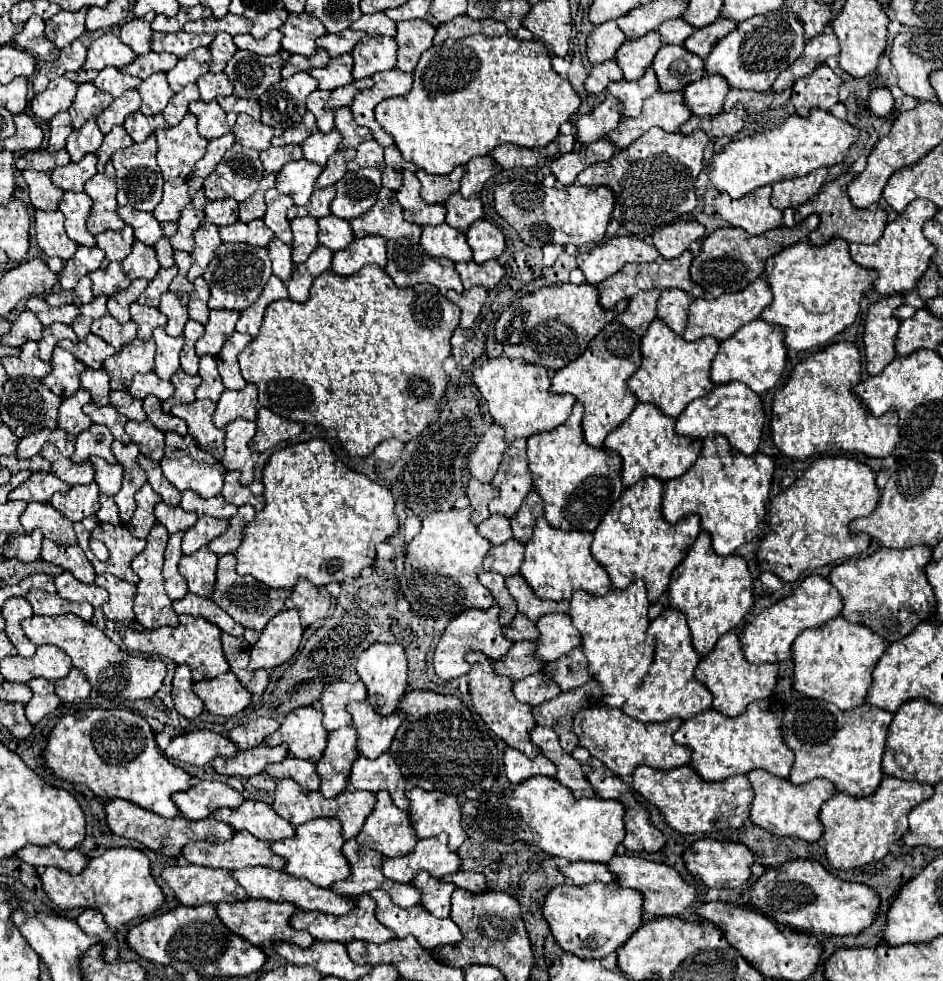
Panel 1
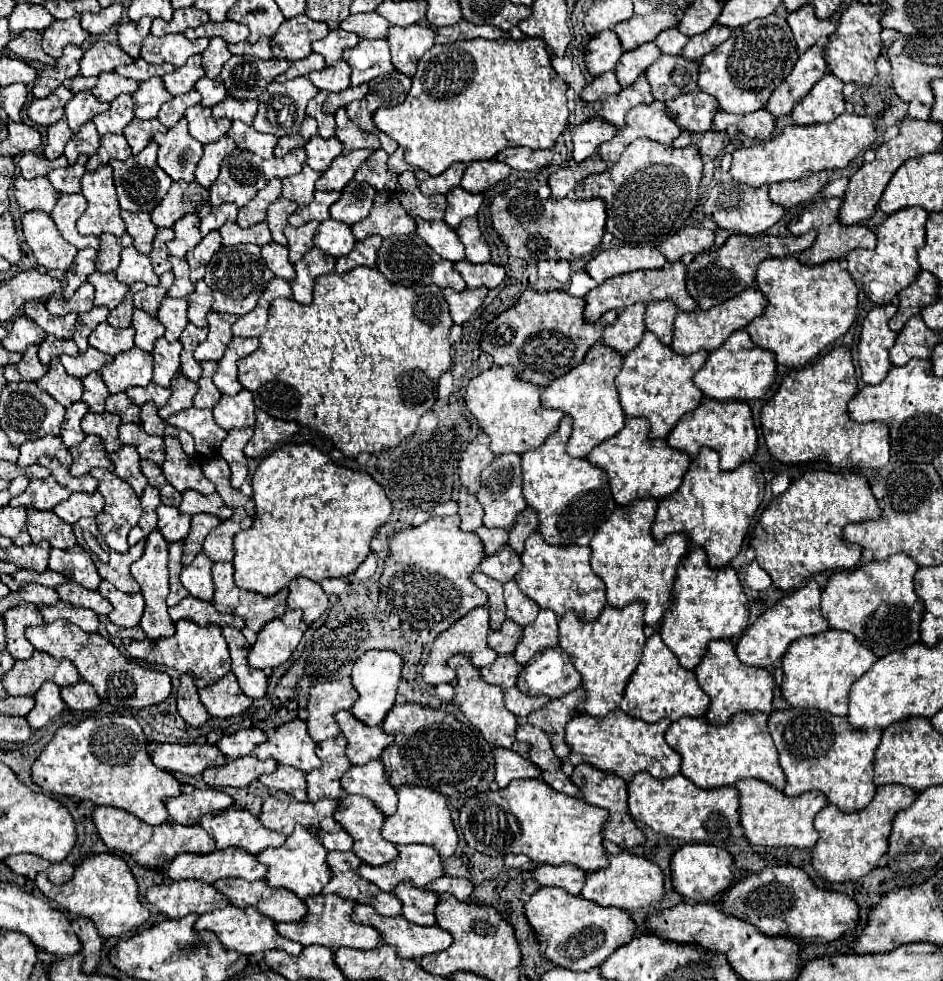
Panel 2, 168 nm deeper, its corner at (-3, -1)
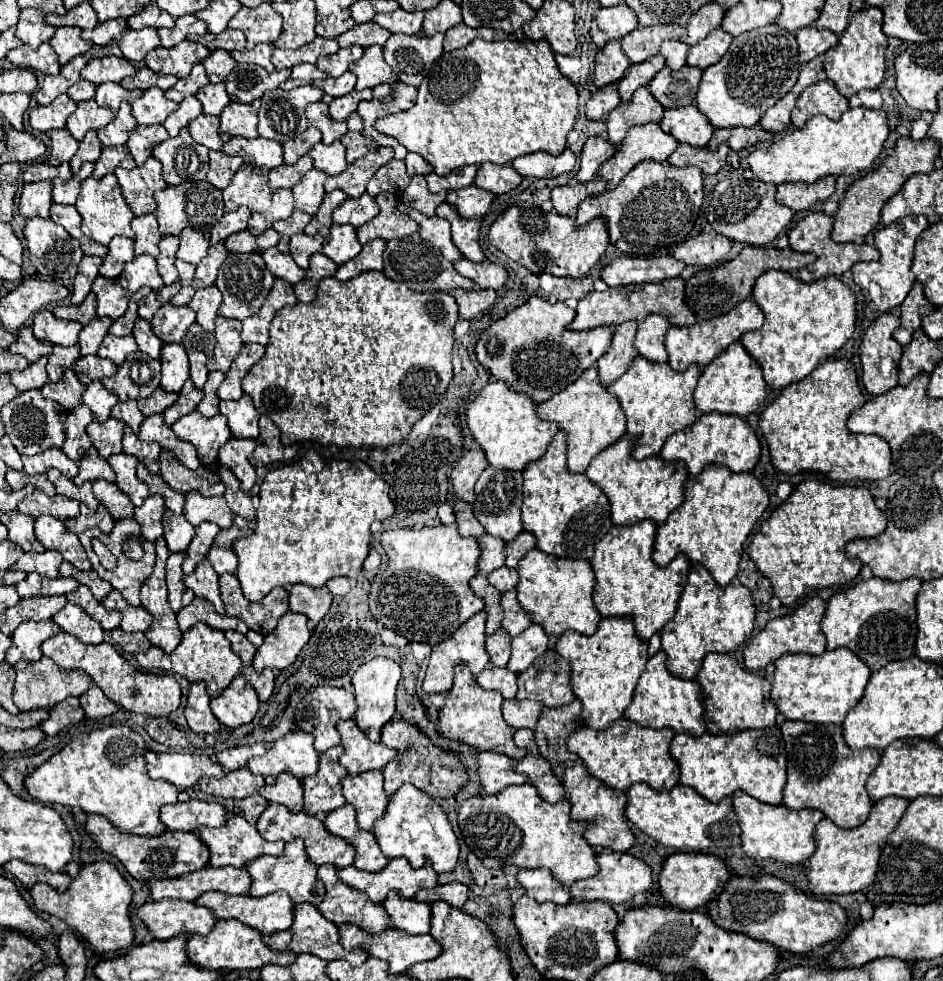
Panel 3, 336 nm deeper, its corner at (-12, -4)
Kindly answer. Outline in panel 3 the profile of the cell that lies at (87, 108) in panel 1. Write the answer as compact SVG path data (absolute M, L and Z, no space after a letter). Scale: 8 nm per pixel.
M94 100L80 102L74 114L66 122L66 130L72 134L72 138L82 140L88 130L98 130L114 120L114 112L100 108Z

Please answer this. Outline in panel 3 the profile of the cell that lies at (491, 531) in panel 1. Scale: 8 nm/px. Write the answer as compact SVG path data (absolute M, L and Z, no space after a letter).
M484 534L478 538L480 544L480 560L478 560L478 574L488 576L492 570L504 566L506 560L506 544L500 538Z

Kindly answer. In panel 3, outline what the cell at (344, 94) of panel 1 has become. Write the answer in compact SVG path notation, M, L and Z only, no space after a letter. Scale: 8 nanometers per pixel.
M346 94L346 96L340 96L340 98L334 98L332 104L330 104L330 116L334 120L346 120L352 112L356 112L356 100Z

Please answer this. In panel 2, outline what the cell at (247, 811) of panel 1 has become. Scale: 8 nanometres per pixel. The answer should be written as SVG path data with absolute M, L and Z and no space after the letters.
M237 805L211 817L203 815L199 825L215 839L217 849L239 845L253 855L261 853L267 847L281 847L287 839L283 833L263 827L257 815Z

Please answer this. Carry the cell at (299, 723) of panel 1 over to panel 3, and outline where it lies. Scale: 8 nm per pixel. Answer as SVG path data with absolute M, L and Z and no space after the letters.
M300 730L288 732L264 756L250 760L246 768L256 776L278 776L280 772L290 772L298 780L314 776L318 770L318 752L312 740L312 734L308 736Z

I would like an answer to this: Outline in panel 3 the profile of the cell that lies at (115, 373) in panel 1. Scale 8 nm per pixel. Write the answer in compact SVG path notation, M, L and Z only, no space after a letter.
M140 350L132 352L114 378L104 378L102 384L122 402L150 398L160 386L160 360L146 358Z

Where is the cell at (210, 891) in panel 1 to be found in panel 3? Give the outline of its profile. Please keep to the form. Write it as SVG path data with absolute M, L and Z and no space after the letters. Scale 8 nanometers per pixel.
M164 898L162 902L146 902L144 906L134 910L134 916L138 916L146 924L146 928L150 930L150 934L156 940L168 940L168 938L178 936L180 932L184 932L184 934L196 934L198 932L204 936L216 924L214 918L210 918L210 912L206 912L200 906L194 906L194 902L178 902L178 900L168 900L168 898Z

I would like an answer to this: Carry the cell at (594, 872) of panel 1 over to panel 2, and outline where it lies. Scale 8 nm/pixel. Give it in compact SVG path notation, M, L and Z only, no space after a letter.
M539 865L535 869L535 879L543 887L563 887L571 895L579 895L585 885L585 871L573 867L573 865Z

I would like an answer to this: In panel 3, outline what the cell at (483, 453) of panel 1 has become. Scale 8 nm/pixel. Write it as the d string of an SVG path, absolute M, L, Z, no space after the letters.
M474 448L468 450L454 466L450 480L454 486L454 494L458 498L462 498L464 502L472 504L474 502L474 484L478 480L478 476L482 474L482 470L486 468L486 456L482 454L482 450Z

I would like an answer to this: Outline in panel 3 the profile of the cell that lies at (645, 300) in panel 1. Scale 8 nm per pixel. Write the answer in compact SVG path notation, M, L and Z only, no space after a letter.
M624 322L622 326L616 326L612 344L608 352L596 362L598 380L602 386L612 384L616 378L620 378L636 358L634 354L634 330L638 328L636 322Z

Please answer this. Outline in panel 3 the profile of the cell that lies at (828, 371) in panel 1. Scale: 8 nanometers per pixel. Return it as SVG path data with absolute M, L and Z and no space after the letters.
M828 360L820 364L812 374L802 378L796 384L790 384L782 390L782 394L764 408L760 414L760 430L770 448L770 462L776 470L784 474L800 474L800 472L822 472L830 480L846 482L846 480L882 480L890 474L890 448L878 436L862 436L852 434L846 428L846 420L852 410L862 406L862 392L858 386L858 374L852 362L848 360Z

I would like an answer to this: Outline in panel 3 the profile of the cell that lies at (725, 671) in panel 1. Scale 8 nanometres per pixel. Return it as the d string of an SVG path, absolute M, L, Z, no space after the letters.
M706 654L696 682L704 694L704 722L710 734L736 734L742 730L770 728L776 724L774 706L770 704L770 682L744 670L730 654Z

